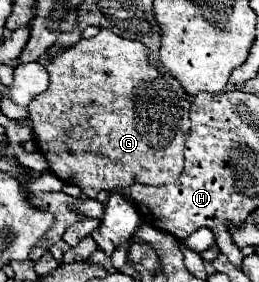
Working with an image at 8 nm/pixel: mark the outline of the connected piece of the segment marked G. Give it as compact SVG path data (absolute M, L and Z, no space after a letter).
M101 30L97 36L81 38L75 46L71 46L63 54L57 54L53 58L53 62L47 66L47 72L49 72L49 88L33 98L33 102L29 106L29 120L35 130L35 144L37 144L39 152L47 158L49 168L55 172L55 176L59 176L67 184L79 186L85 196L97 198L99 190L121 192L123 188L129 188L135 182L163 186L181 174L181 170L183 170L183 144L189 134L189 100L175 78L171 78L167 72L163 72L147 62L147 48L141 42L121 38L109 30Z

